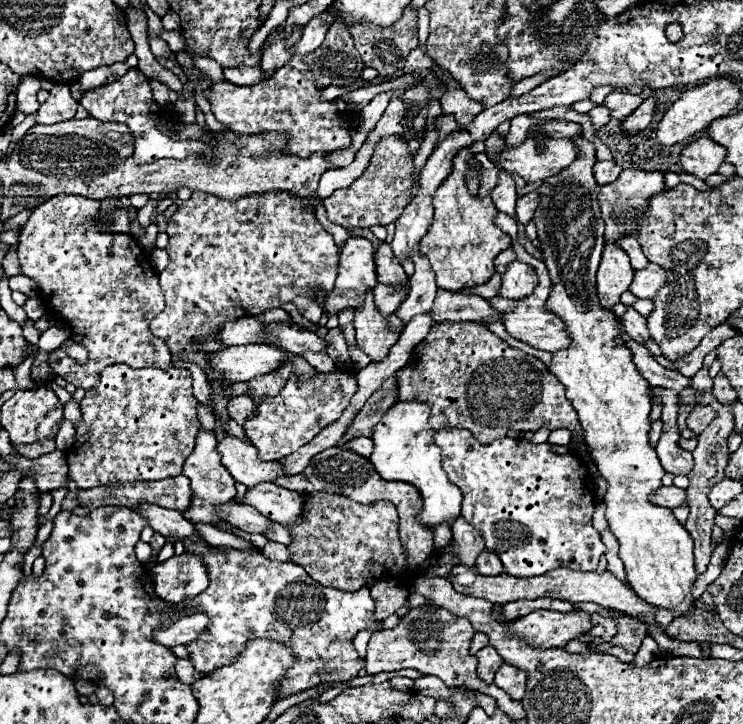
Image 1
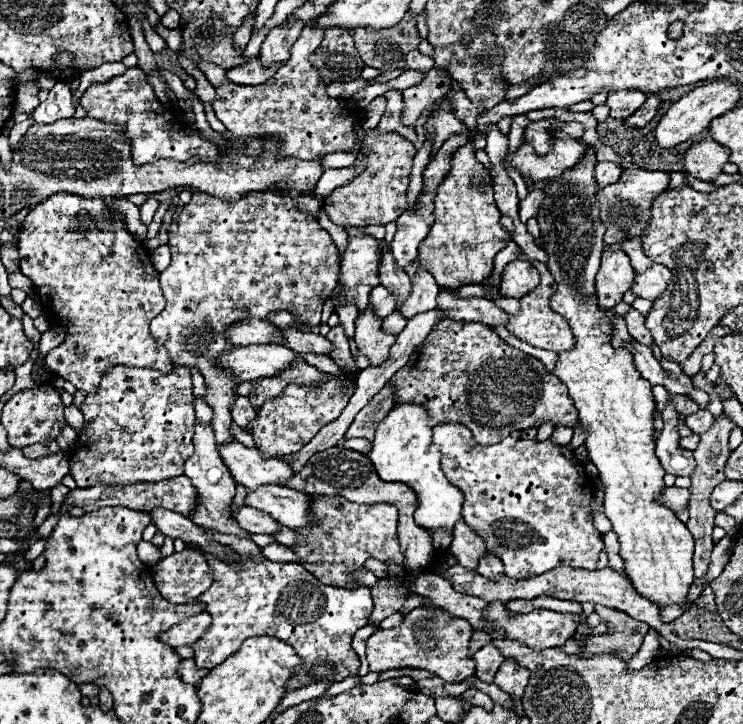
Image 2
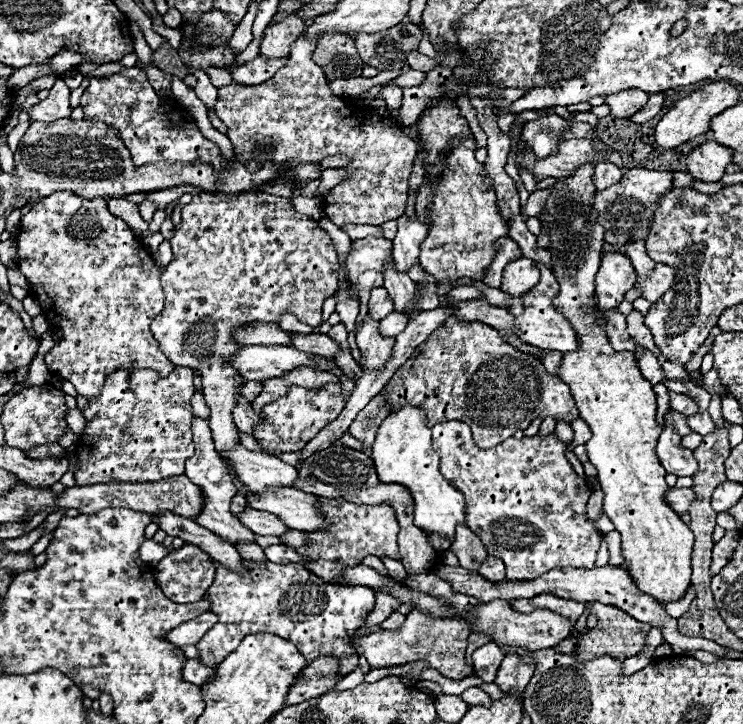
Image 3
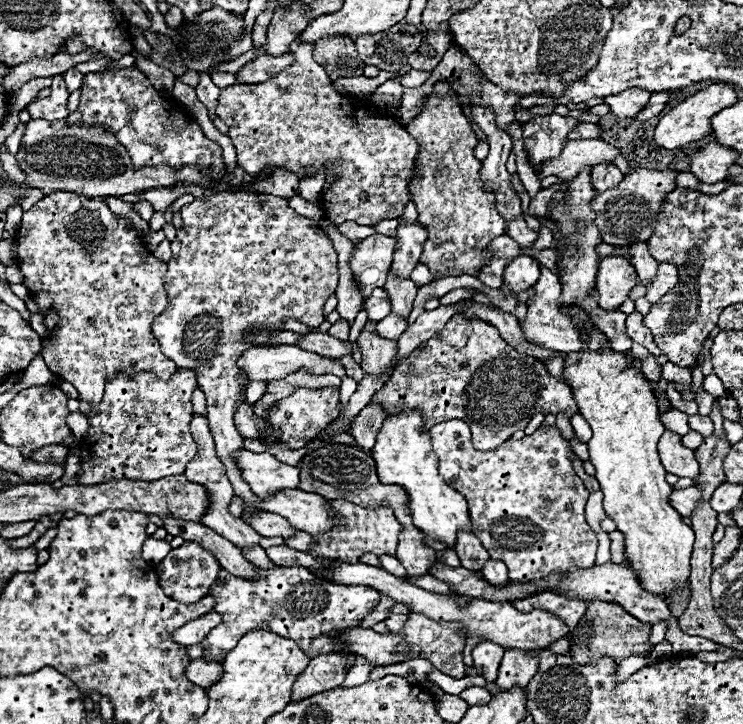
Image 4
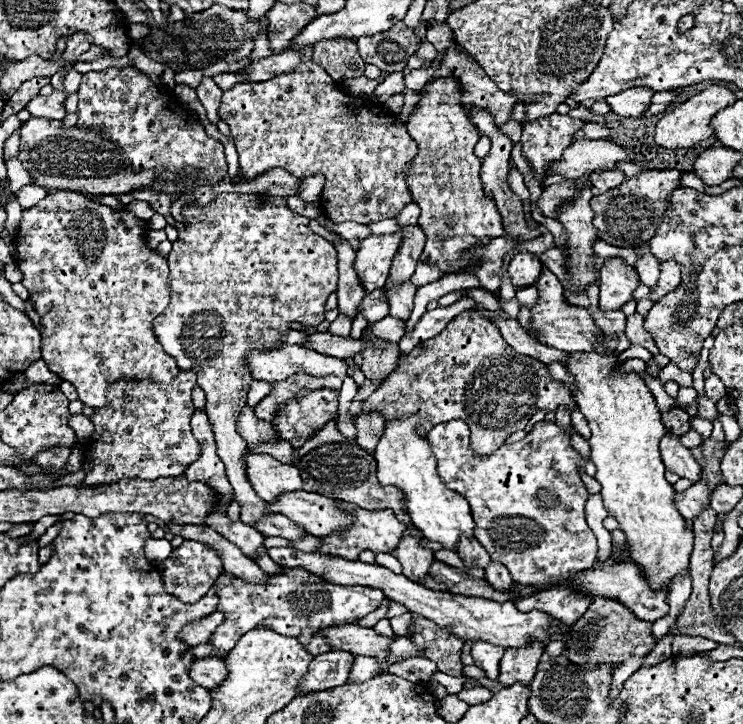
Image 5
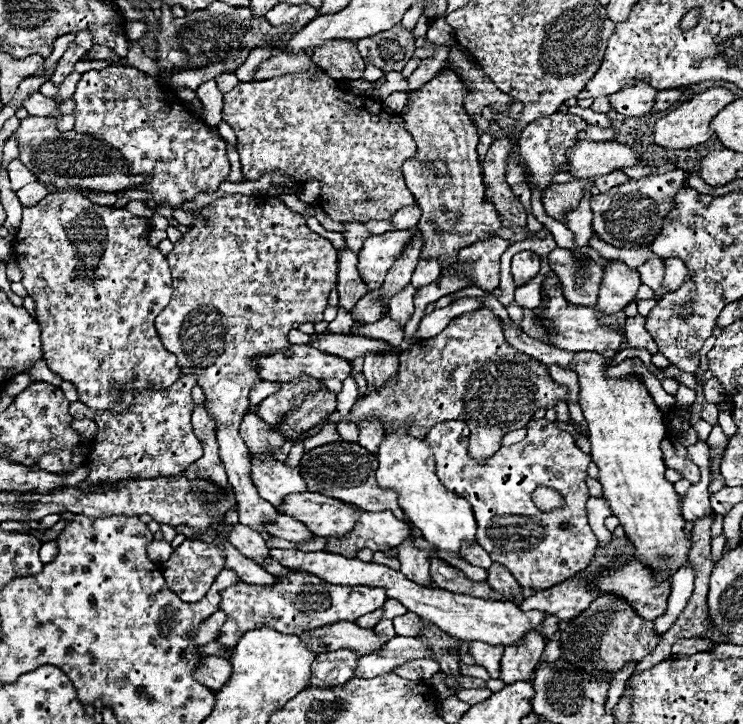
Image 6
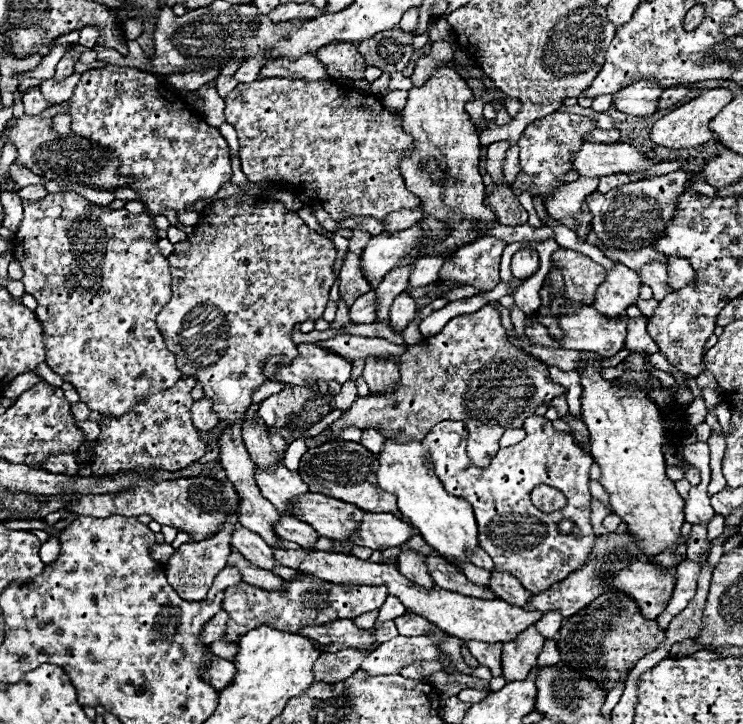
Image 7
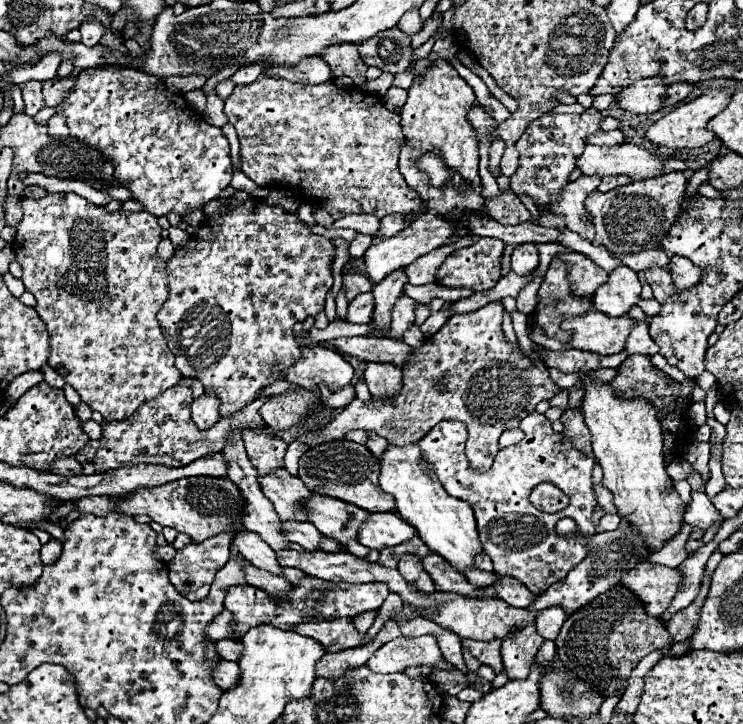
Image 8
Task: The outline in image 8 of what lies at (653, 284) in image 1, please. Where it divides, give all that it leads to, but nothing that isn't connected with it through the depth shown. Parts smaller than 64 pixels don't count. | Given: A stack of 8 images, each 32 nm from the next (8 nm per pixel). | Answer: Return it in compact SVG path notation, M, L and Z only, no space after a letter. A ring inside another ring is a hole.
M674 256L674 258L670 258L670 264L672 264L672 272L670 272L672 280L680 290L692 288L694 284L698 284L698 280L702 280L704 268L694 266L688 258Z

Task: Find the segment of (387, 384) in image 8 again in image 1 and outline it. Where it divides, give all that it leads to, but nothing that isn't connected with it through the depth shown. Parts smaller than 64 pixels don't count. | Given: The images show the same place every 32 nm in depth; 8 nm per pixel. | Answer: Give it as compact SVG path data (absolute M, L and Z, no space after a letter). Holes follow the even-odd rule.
M372 292L366 294L364 306L356 308L354 328L356 328L356 344L370 356L374 364L378 360L384 360L388 348L392 348L392 344L398 340L398 334L386 328L386 318L378 316Z

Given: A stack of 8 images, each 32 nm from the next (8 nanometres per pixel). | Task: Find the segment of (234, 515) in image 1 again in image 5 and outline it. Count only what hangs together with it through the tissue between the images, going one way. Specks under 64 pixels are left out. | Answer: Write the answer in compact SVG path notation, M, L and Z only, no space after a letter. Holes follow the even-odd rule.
M272 514L272 516L264 516L258 526L256 526L264 536L282 536L290 542L300 540L302 536L306 536L304 528L298 528L298 524L294 524L290 518L282 516L282 514Z

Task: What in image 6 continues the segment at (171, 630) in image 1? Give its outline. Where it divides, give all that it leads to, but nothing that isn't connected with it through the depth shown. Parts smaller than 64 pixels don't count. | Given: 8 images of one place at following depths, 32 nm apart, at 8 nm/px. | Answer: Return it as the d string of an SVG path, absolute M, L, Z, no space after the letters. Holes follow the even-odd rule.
M218 610L214 616L210 616L208 620L204 620L204 622L200 624L200 628L198 628L198 630L192 634L194 644L198 644L198 646L200 646L200 644L214 642L224 622L226 622L226 614L224 614L222 610Z

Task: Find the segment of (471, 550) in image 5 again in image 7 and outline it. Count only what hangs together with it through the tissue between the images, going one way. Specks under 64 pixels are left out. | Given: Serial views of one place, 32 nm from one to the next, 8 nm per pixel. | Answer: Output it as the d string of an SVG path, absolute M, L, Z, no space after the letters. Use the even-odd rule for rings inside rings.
M476 548L476 554L472 554L470 560L472 560L472 564L478 566L478 568L484 568L484 570L492 570L492 568L494 568L490 556L488 556L482 548Z

